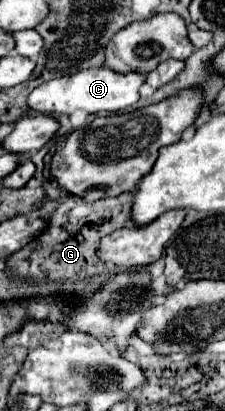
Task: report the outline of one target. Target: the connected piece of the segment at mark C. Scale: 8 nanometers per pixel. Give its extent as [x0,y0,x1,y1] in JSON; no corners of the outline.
[28,67,146,115]

